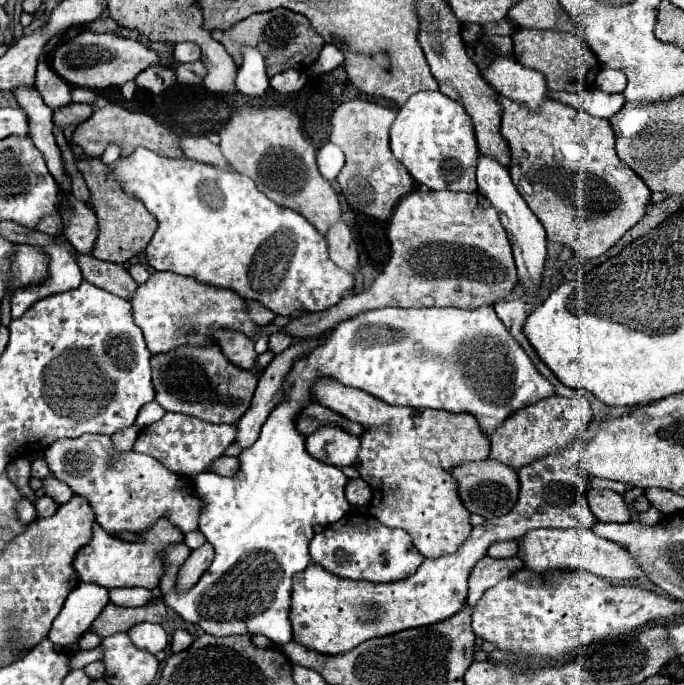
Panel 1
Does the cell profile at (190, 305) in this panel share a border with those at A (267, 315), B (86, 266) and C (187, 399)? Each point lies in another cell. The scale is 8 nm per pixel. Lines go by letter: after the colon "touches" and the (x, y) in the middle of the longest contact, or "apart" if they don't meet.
A: touches (250, 314)
B: touches (133, 292)
C: touches (183, 346)

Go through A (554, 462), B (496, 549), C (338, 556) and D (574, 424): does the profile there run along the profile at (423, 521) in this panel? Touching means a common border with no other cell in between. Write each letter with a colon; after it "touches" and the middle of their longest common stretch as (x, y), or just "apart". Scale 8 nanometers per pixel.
A: touches (454, 551)
B: apart
C: touches (400, 528)
D: touches (490, 447)

